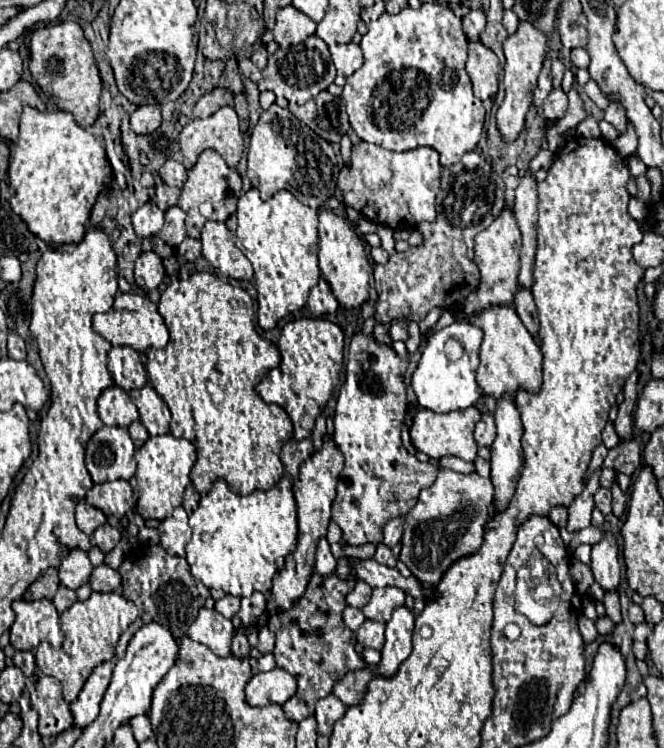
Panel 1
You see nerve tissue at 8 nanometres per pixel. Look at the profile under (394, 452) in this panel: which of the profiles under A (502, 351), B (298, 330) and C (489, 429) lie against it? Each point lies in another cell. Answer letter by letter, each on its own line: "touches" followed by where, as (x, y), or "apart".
A: apart
B: touches (345, 360)
C: apart

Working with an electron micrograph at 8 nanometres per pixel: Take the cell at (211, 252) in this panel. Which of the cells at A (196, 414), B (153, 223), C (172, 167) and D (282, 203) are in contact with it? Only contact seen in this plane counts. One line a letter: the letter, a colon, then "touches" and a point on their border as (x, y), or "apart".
A: touches (221, 276)
B: apart
C: apart
D: touches (244, 254)

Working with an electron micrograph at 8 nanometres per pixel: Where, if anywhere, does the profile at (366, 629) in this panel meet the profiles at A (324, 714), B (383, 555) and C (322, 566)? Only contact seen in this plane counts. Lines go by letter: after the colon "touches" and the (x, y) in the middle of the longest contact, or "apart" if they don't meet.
A: apart
B: apart
C: apart

